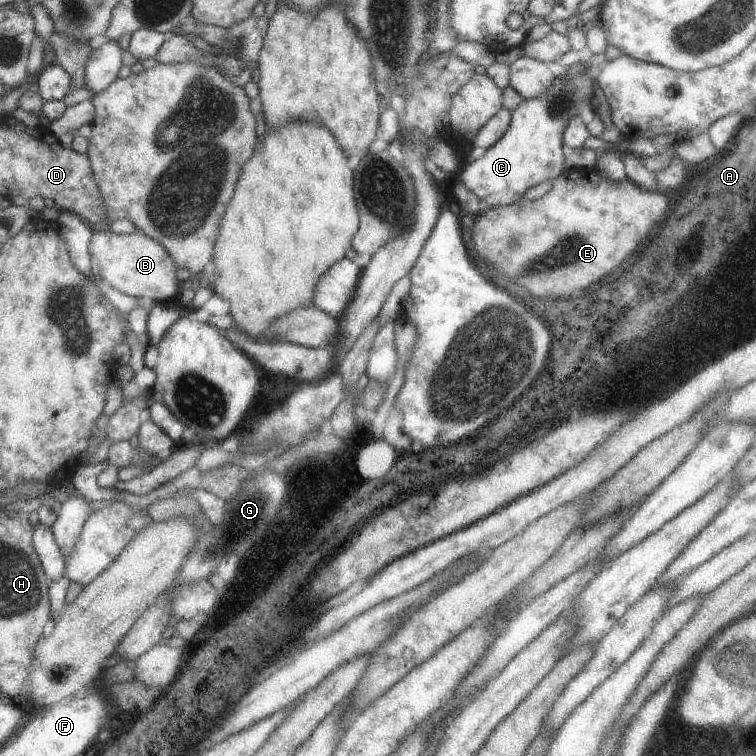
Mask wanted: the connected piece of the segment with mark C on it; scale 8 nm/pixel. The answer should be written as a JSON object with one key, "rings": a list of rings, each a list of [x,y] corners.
{"rings":[[[583,53],[578,62],[565,66],[564,72],[555,76],[537,98],[523,98],[515,110],[509,111],[509,126],[501,138],[455,174],[462,186],[481,202],[495,207],[515,203],[527,188],[554,179],[563,172],[565,160],[561,133],[569,119],[577,115],[580,108],[590,105],[591,98],[598,93],[595,74],[590,76],[590,67],[584,67],[588,55]]]}

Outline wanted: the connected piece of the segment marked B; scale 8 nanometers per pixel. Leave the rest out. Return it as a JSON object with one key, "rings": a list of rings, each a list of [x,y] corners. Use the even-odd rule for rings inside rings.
{"rings":[[[102,226],[94,228],[87,242],[87,252],[96,275],[117,292],[150,298],[152,302],[165,302],[176,296],[183,286],[175,276],[177,267],[169,254],[143,233],[111,234]]]}

